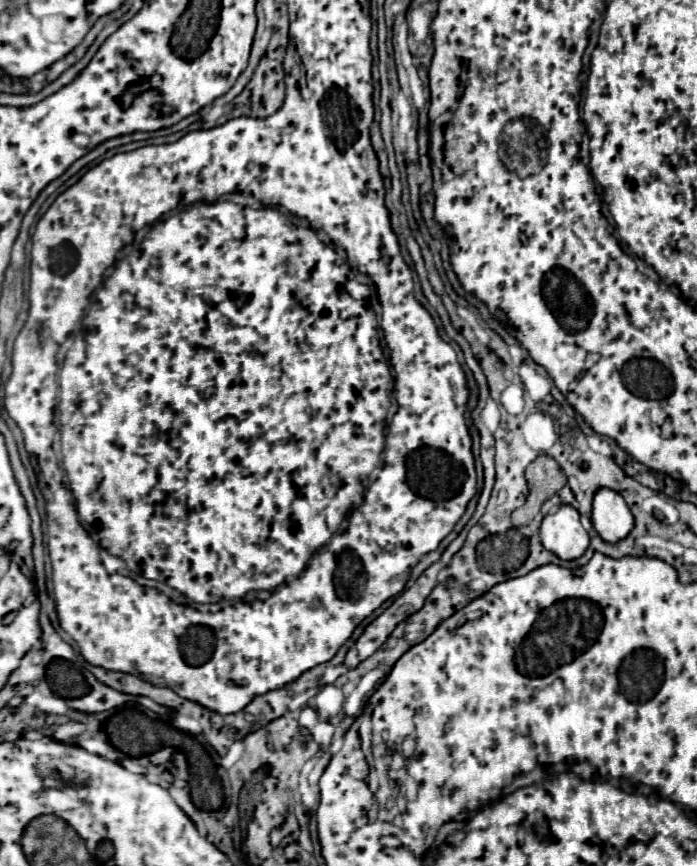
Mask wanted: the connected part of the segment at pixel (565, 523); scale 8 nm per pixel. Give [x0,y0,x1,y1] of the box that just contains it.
[539,504,589,560]

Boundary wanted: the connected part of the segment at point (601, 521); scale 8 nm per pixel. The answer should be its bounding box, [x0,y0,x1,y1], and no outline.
[593,488,633,542]

